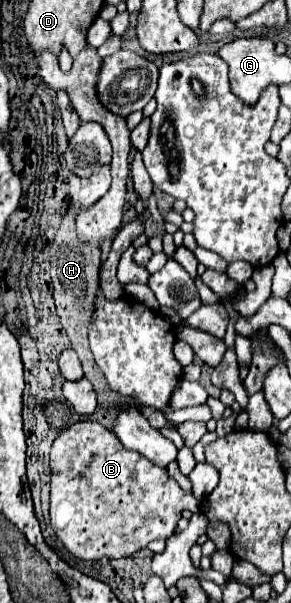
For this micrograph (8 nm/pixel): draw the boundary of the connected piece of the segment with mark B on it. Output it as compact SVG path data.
M85 420L63 430L51 448L51 528L65 548L81 560L99 558L125 558L145 548L153 540L167 540L181 518L183 510L200 512L200 502L192 492L185 492L167 474L165 468L157 468L145 460L139 452L127 450L117 436L97 422Z

